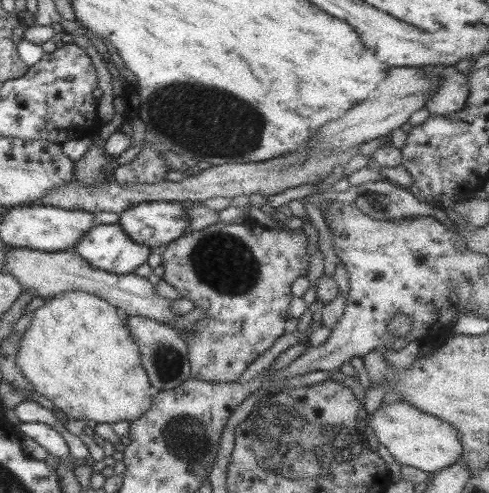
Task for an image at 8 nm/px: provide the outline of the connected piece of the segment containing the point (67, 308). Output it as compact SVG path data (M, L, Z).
M68 291L48 298L44 306L34 311L30 326L28 326L24 334L21 334L20 350L17 354L16 361L25 377L33 383L33 390L39 392L42 396L46 396L48 400L51 400L54 406L62 410L62 412L65 412L70 420L94 420L94 422L100 422L102 424L111 424L120 420L132 422L134 419L142 416L142 414L145 414L152 404L155 390L150 384L144 367L141 365L138 345L134 344L130 331L125 324L125 319L120 317L120 310L118 308L110 305L106 300L97 298L95 294L88 294L82 291Z

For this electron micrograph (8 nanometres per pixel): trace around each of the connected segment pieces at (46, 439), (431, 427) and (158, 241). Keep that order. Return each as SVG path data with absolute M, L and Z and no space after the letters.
M25 422L18 425L18 430L21 431L23 436L33 438L46 448L50 455L57 456L59 460L68 460L71 454L66 445L66 441L56 429L52 428L49 424L43 422Z
M406 401L385 404L369 414L370 428L388 452L401 465L418 468L422 472L442 471L463 454L461 437L449 423L418 410Z
M178 201L141 202L121 213L119 225L134 242L154 248L185 234L187 209Z

